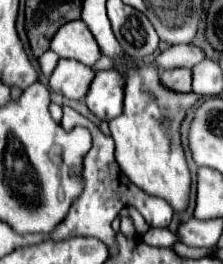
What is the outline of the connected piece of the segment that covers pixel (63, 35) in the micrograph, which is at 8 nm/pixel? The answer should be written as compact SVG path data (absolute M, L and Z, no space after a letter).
M81 19L69 21L57 31L57 35L51 39L51 51L59 57L81 61L87 67L91 67L101 57L101 49Z

